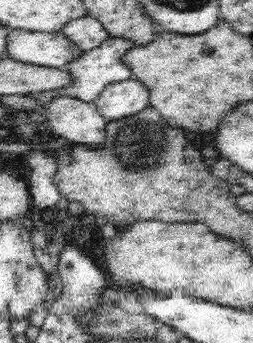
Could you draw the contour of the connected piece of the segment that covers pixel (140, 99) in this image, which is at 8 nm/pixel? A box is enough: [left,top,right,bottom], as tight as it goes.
[94,78,149,121]

